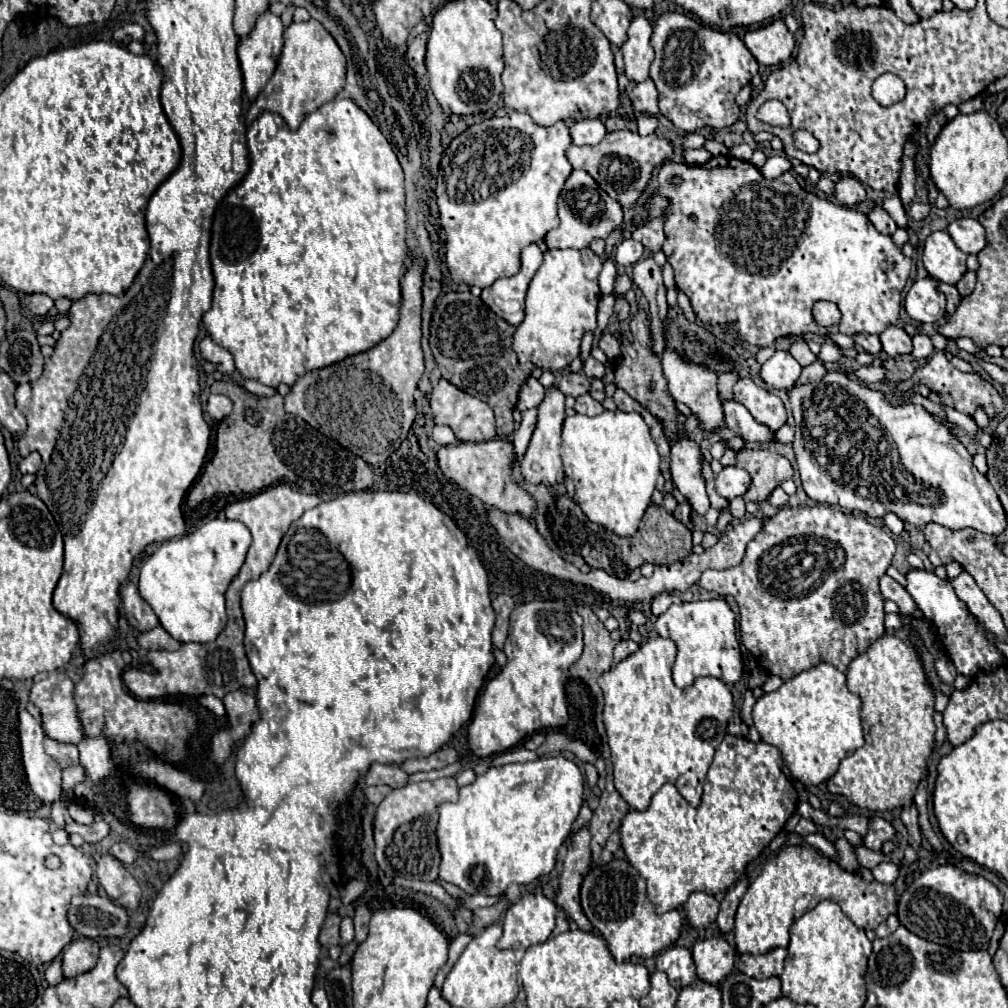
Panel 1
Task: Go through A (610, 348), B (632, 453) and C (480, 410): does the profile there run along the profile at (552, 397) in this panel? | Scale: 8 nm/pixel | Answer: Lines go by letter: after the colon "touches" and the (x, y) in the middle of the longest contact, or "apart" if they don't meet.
A: apart
B: touches (560, 446)
C: apart

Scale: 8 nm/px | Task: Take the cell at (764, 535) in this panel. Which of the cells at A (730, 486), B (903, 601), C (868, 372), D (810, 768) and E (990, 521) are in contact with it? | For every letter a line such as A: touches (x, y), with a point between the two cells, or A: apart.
A: apart
B: touches (879, 586)
C: apart
D: touches (814, 667)
E: touches (839, 508)

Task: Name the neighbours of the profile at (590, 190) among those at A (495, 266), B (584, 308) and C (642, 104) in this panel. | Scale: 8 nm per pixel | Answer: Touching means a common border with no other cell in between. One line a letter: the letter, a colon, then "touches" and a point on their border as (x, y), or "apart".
A: touches (556, 206)
B: touches (568, 247)
C: apart

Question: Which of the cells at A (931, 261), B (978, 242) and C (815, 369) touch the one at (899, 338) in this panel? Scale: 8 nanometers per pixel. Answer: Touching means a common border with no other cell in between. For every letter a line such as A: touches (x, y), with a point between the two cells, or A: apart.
A: apart
B: apart
C: apart

